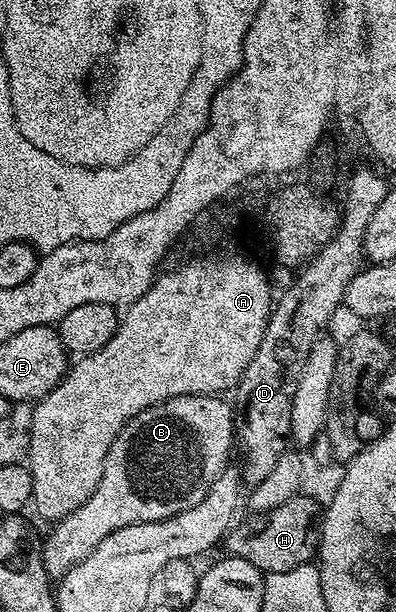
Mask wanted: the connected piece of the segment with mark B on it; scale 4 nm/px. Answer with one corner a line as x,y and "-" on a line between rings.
185,394
169,398
156,406
149,406
140,412
112,440
112,448
108,448
108,456
104,460
104,472
100,476
100,484
96,484
96,492
76,512
57,519
53,523
54,531
50,539
42,542
42,559
46,575
52,580
60,580
80,560
84,560
107,538
125,526
137,522
155,522
176,516
204,500
208,496
208,488
227,469
230,458
230,445
236,442
236,414
221,397
212,394

